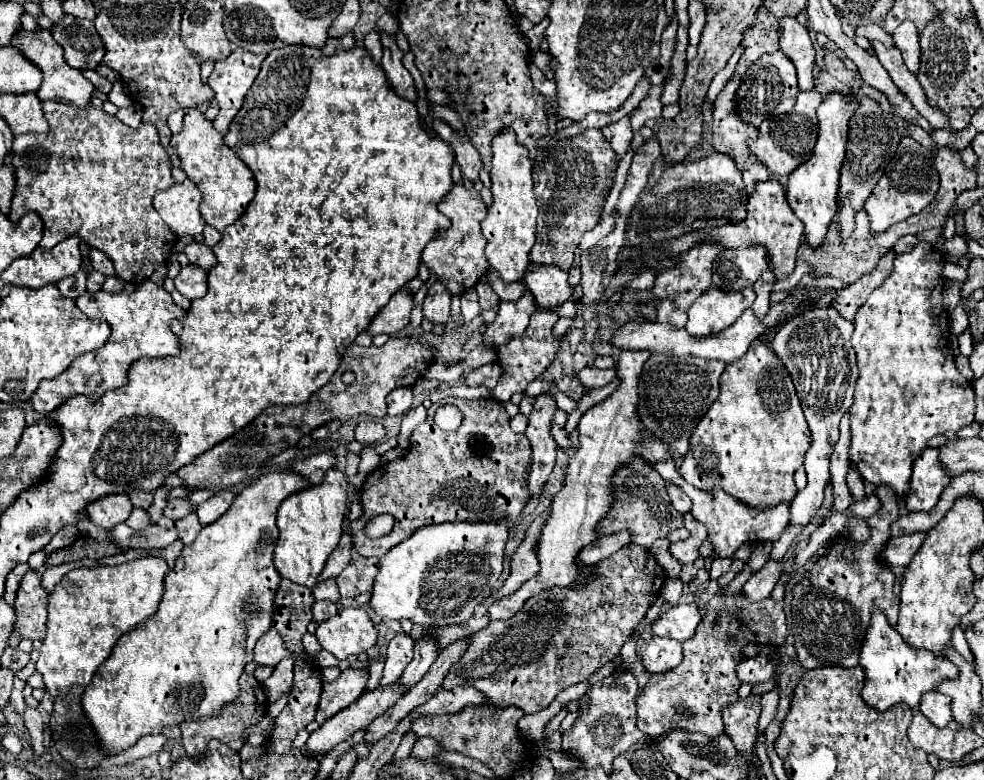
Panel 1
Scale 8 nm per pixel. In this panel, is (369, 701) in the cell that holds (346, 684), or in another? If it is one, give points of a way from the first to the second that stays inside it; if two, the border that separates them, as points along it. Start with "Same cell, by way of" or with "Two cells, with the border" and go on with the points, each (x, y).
Two cells, with the border (321, 724), (326, 723), (326, 720), (333, 718), (340, 710), (353, 704), (365, 691)

